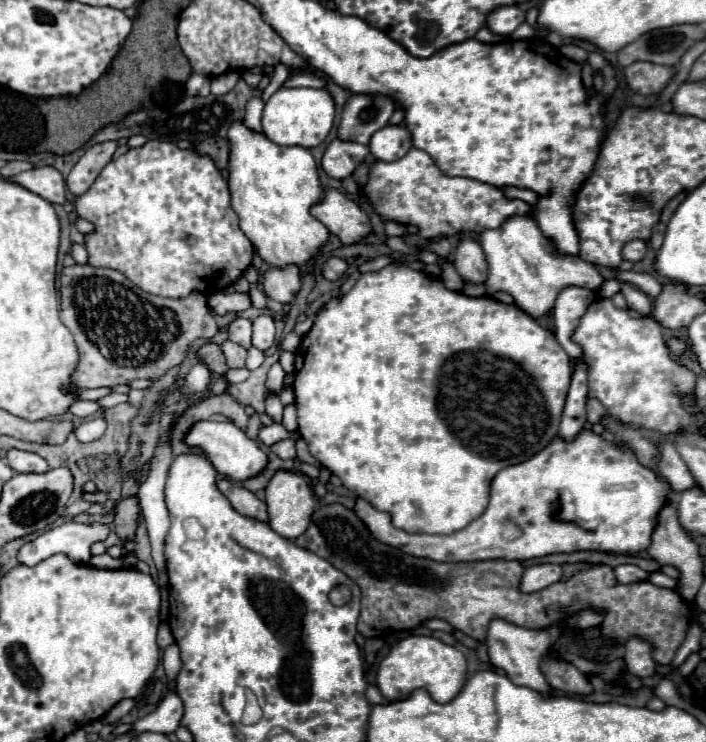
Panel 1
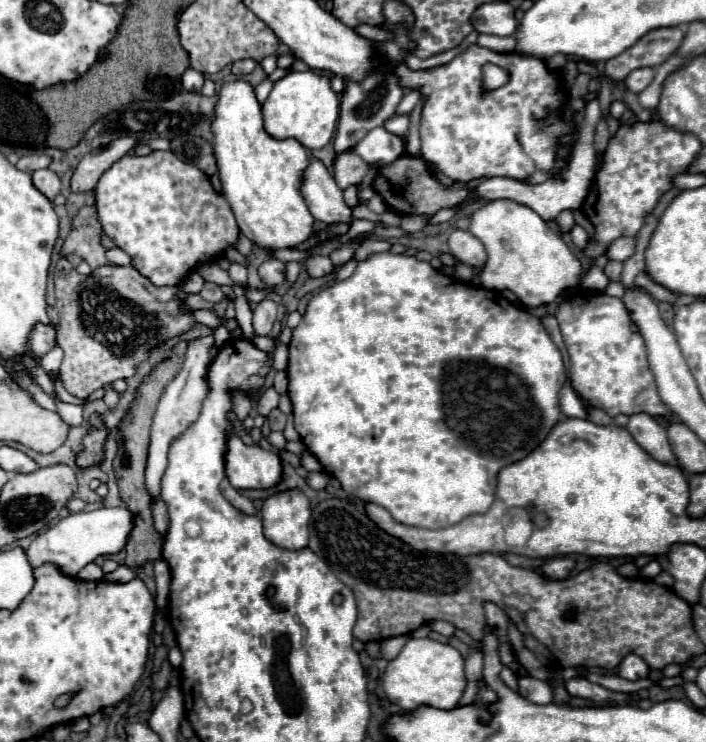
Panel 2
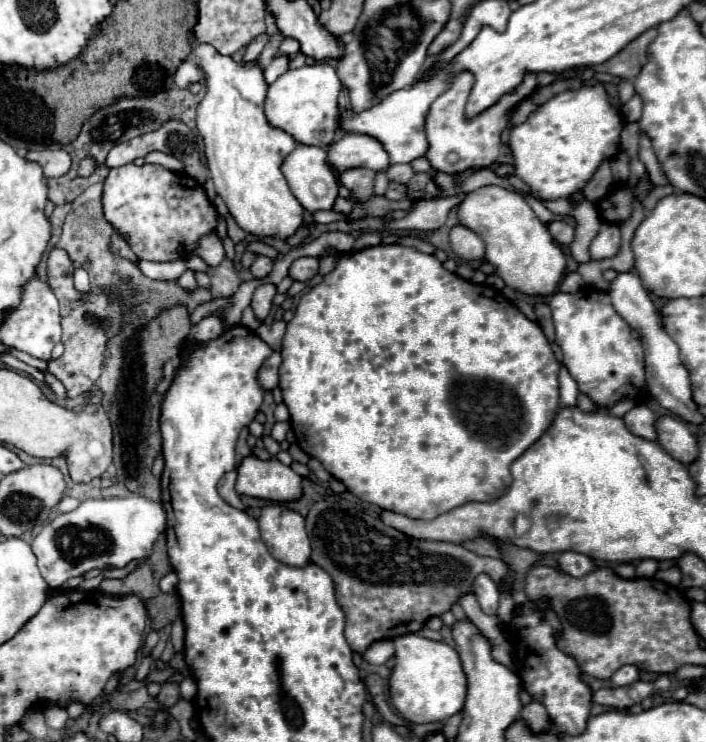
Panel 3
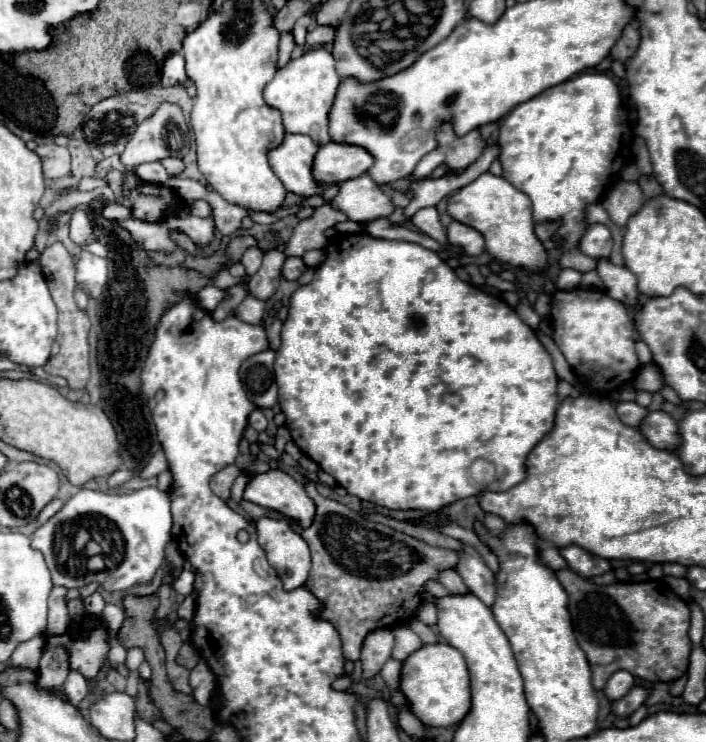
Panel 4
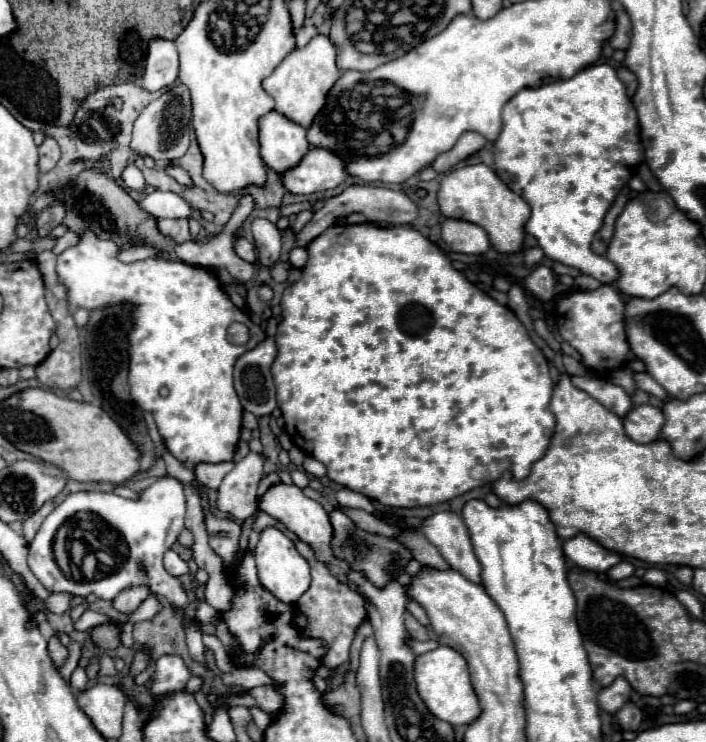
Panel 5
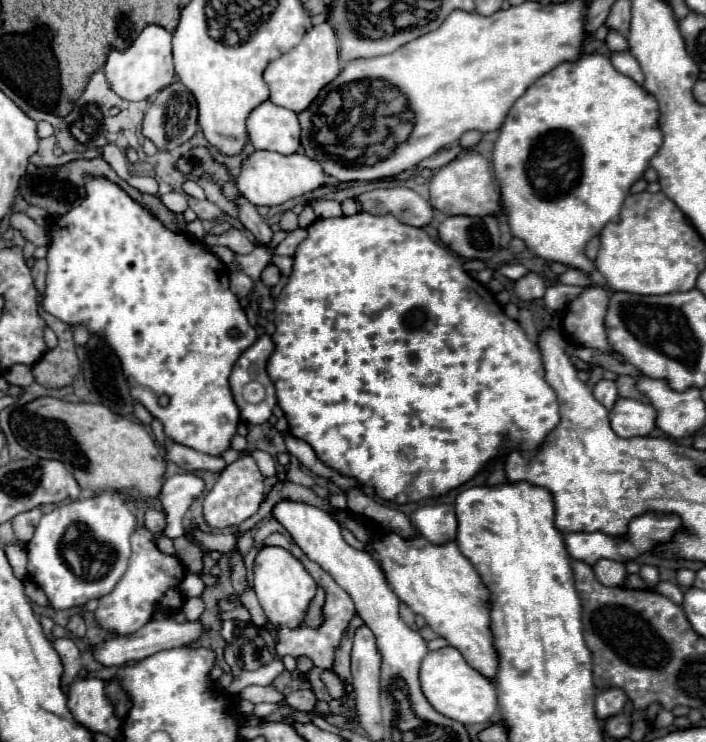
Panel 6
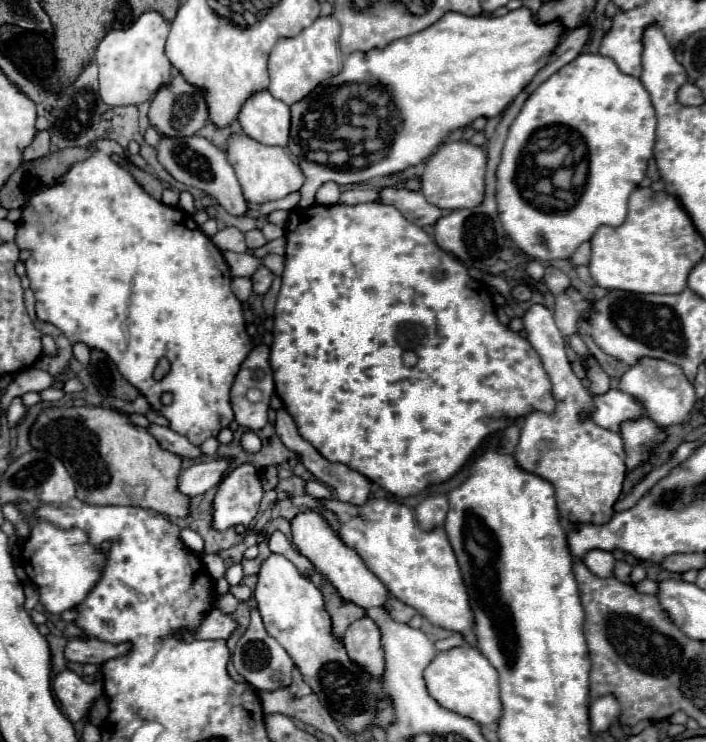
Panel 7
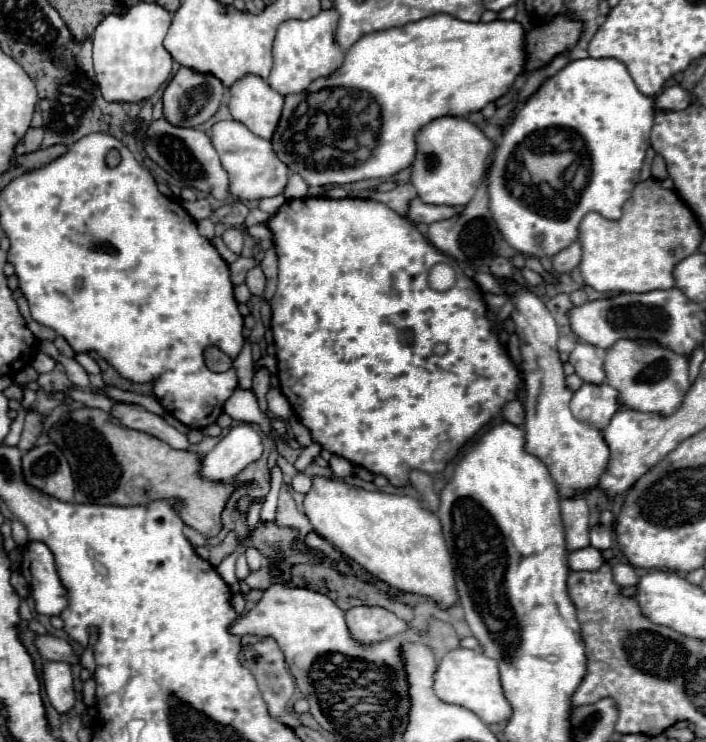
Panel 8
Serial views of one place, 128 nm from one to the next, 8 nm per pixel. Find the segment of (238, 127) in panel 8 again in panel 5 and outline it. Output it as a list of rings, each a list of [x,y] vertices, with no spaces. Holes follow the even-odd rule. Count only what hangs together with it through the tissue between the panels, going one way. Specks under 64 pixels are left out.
[[[310,148],[304,160],[282,176],[290,194],[312,194],[338,188],[348,178],[348,162],[326,148]],[[244,194],[242,200],[240,200],[238,210],[230,218],[230,222],[224,226],[222,234],[218,234],[216,238],[212,238],[204,244],[198,244],[194,240],[184,242],[184,244],[176,246],[176,254],[180,256],[180,260],[184,260],[192,266],[224,266],[224,268],[228,268],[232,278],[246,284],[254,274],[254,266],[244,264],[244,260],[240,260],[236,256],[236,252],[234,252],[234,234],[242,226],[242,222],[248,218],[252,208],[254,208],[252,196]]]

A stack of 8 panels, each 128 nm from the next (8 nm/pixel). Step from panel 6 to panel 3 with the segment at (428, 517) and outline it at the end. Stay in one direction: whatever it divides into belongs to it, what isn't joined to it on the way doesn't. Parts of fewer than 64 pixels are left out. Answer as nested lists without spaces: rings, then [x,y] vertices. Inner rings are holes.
[[[480,574],[480,576],[474,580],[474,596],[478,598],[478,602],[480,602],[484,614],[492,614],[492,616],[496,614],[500,592],[498,592],[496,584],[494,584],[486,574]]]

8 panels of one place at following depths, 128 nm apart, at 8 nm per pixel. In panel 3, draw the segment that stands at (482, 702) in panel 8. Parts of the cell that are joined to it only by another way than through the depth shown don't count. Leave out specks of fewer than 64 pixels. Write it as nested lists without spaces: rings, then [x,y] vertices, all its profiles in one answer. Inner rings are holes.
[[[418,634],[398,636],[394,646],[396,666],[390,674],[390,698],[408,722],[442,722],[462,710],[466,698],[466,674],[462,670],[460,654],[452,646]]]

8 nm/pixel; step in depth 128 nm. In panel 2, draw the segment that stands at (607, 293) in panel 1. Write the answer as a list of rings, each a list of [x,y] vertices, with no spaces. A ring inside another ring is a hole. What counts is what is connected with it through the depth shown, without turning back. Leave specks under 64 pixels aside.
[[[596,264],[586,272],[586,276],[582,278],[582,288],[584,290],[592,290],[592,292],[604,292],[606,286],[610,284],[610,278],[604,274],[604,270],[600,270]]]

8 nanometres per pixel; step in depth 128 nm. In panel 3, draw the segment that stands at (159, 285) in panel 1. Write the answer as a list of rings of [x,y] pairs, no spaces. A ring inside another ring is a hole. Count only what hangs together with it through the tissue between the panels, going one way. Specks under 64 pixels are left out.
[[[130,162],[112,168],[104,180],[102,206],[104,218],[114,232],[124,236],[138,258],[152,262],[182,260],[182,252],[194,250],[200,238],[212,234],[218,226],[218,212],[204,188],[188,174],[172,172],[158,164],[136,166]]]

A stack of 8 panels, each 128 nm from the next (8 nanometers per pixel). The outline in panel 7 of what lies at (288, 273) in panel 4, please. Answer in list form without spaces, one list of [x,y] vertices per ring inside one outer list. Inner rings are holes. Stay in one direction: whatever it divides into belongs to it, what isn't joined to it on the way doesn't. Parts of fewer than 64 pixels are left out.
[[[258,268],[256,270],[256,274],[252,276],[252,284],[254,284],[254,292],[256,294],[266,294],[266,290],[270,288],[270,284],[272,284],[272,280],[274,280],[274,274],[268,270],[268,268]]]

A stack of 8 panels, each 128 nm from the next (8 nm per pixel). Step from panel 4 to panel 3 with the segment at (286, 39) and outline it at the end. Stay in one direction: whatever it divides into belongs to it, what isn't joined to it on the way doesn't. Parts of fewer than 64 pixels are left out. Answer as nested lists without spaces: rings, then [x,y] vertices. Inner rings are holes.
[[[278,56],[270,62],[270,66],[264,70],[264,78],[266,84],[272,84],[280,74],[284,74],[288,70],[288,56]]]

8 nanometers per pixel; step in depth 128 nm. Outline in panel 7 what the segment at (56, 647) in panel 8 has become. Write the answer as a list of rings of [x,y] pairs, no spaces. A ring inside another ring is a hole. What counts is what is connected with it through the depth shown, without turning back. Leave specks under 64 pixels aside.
[[[70,638],[66,644],[66,658],[70,662],[80,662],[80,664],[104,664],[112,658],[124,656],[132,650],[130,642],[122,642],[122,644],[112,644],[112,642],[104,642],[98,638]]]

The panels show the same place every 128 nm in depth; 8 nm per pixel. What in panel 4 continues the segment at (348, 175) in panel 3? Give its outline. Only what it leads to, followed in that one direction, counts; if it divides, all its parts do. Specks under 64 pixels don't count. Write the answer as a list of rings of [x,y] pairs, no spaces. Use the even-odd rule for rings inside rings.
[[[368,172],[342,182],[340,192],[332,200],[332,206],[342,210],[350,220],[360,224],[388,216],[394,210],[390,198],[370,178]]]

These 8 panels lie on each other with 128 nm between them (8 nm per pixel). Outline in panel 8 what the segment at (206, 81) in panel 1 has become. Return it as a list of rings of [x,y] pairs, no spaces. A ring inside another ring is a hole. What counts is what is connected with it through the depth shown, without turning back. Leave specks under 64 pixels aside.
[[[140,2],[140,4],[132,6],[124,16],[110,14],[96,26],[96,32],[92,38],[92,42],[94,42],[94,72],[96,72],[96,80],[98,80],[104,100],[108,100],[108,102],[144,102],[164,82],[170,80],[174,60],[162,46],[162,40],[170,28],[170,22],[172,22],[172,14],[166,12],[162,6]]]

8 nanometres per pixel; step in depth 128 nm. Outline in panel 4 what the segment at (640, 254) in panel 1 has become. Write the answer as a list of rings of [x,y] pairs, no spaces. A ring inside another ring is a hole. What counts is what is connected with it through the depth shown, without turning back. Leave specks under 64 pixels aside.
[[[592,224],[580,238],[580,250],[592,258],[608,258],[612,252],[612,234],[604,224]]]

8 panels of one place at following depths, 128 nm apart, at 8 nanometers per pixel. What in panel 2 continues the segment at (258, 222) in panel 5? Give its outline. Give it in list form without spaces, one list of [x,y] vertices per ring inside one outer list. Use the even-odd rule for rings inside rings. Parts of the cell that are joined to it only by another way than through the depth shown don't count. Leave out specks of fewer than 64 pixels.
[[[262,300],[258,308],[254,310],[254,334],[256,336],[268,336],[272,326],[276,322],[276,304],[272,300]]]

